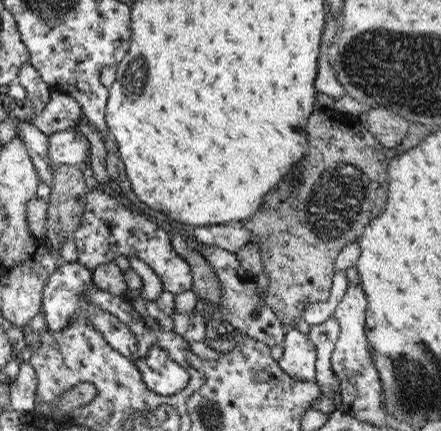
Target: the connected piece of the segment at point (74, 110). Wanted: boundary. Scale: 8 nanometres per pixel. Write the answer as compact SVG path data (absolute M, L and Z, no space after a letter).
M52 92L43 112L37 112L29 123L49 137L57 131L73 129L82 114L80 103L68 93Z

